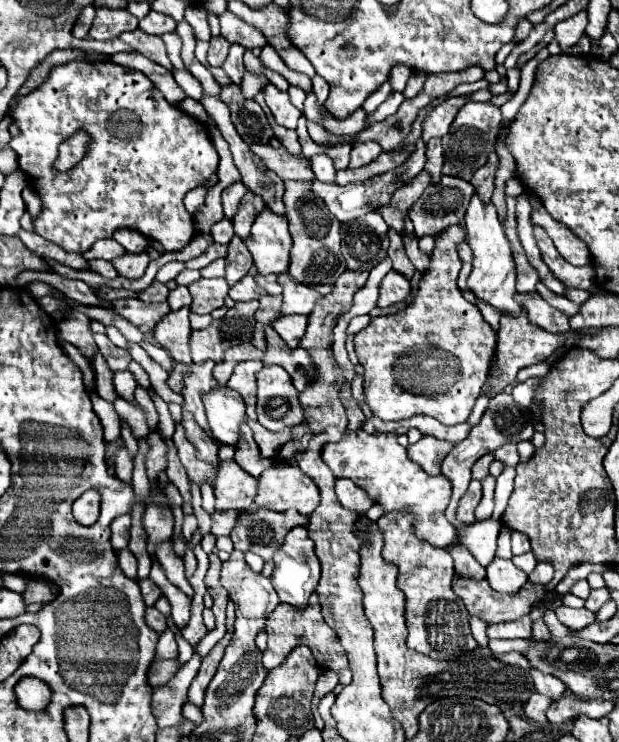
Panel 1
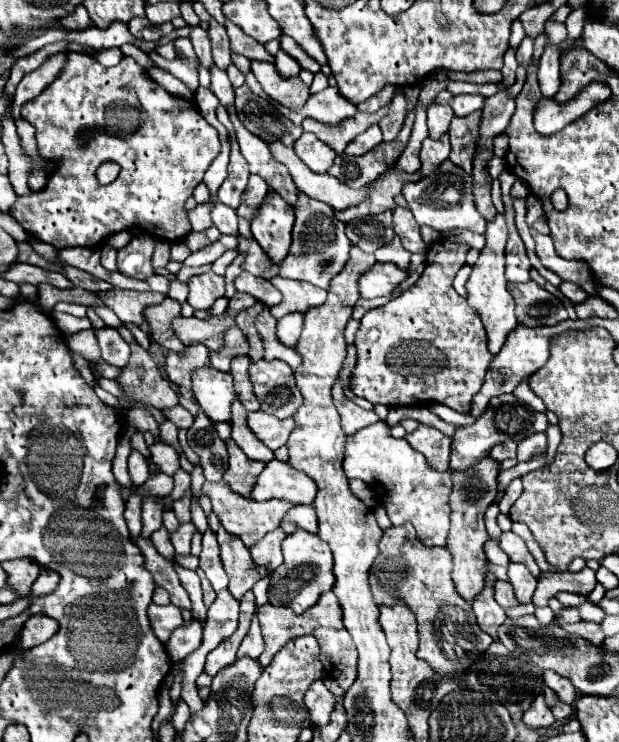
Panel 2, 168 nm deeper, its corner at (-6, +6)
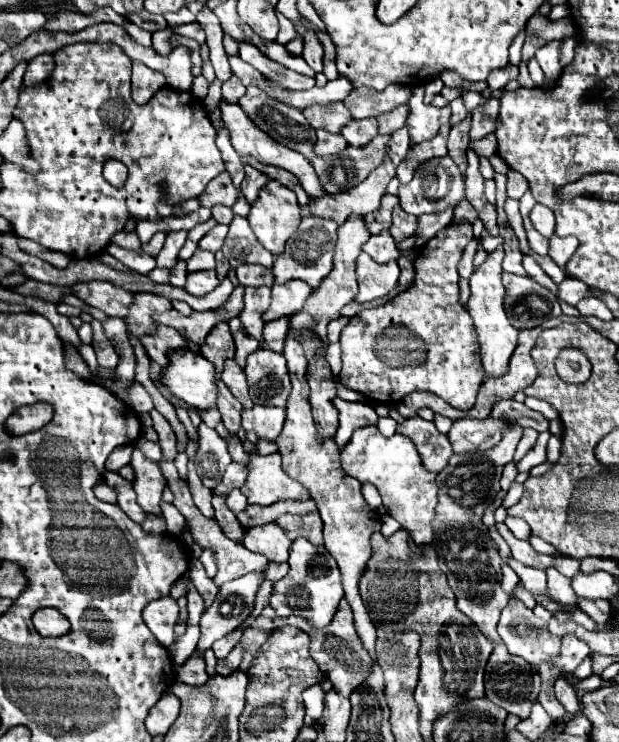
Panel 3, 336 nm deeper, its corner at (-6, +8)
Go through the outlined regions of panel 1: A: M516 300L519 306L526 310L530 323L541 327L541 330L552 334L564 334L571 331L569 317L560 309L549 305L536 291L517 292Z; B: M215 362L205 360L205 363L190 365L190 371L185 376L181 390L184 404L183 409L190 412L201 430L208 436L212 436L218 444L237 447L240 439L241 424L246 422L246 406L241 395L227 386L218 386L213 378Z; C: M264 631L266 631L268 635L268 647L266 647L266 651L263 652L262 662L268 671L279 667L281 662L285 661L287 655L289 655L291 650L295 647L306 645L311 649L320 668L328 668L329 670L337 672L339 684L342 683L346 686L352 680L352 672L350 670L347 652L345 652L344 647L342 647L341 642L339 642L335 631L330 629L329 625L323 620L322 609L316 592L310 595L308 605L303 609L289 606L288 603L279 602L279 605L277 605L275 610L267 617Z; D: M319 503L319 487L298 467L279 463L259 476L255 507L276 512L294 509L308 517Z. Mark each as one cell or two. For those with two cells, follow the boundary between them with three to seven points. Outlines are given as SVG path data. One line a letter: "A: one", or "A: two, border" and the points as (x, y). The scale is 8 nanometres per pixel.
A: one
B: two, border (216, 385), (201, 396), (205, 418), (212, 435)
C: one
D: one

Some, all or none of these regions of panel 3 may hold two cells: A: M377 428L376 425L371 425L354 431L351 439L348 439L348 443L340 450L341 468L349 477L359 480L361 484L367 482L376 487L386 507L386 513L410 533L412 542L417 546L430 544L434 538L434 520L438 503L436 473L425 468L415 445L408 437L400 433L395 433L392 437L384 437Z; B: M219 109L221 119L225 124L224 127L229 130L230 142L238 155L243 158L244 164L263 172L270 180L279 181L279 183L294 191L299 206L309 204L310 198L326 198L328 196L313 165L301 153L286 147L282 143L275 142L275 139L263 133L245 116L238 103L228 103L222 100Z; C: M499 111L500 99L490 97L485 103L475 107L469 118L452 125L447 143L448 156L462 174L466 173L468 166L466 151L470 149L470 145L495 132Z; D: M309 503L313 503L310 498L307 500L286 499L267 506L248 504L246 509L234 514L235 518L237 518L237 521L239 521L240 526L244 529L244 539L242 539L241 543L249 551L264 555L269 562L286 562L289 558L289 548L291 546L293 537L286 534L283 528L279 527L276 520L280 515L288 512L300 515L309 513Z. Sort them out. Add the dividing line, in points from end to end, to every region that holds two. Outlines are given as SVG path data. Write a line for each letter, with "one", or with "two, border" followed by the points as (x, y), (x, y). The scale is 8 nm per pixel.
A: one
B: two, border (243, 159), (249, 155), (264, 164), (285, 168), (299, 181), (299, 184), (309, 198)
C: two, border (469, 118), (469, 130), (467, 132), (469, 145)
D: two, border (275, 522), (267, 522), (244, 530)

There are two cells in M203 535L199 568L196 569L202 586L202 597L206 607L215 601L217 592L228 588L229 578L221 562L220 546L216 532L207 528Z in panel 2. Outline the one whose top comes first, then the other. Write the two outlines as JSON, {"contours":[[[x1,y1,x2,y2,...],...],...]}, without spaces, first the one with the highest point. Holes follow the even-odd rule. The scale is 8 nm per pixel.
{"contours":[[[207,528,203,535,202,549,199,559,199,568,203,569,205,576,211,582,216,592,228,588,229,578,221,562,220,546,216,532]],[[197,568,196,569,198,577,200,577,200,582,202,586,202,597,206,607,210,607,210,605,215,601,217,597,217,592,213,589,211,582,205,576,205,572,203,569]]]}

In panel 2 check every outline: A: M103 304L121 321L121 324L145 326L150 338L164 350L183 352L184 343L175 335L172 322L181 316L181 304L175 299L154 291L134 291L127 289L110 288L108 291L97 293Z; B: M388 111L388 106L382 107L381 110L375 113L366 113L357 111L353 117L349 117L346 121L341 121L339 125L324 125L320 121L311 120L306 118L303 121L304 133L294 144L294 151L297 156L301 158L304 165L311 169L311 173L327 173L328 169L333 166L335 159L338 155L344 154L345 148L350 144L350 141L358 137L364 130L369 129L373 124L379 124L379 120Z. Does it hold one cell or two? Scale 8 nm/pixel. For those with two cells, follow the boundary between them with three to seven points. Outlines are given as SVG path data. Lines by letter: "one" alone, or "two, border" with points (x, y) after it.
A: two, border (166, 296), (156, 304), (151, 304), (142, 313), (145, 325)
B: two, border (304, 132), (313, 132), (338, 154)

